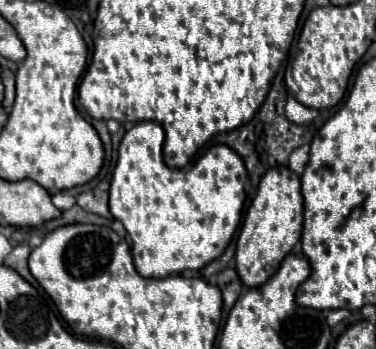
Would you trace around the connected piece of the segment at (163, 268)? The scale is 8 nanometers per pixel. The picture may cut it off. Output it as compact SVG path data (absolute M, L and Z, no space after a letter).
M142 121L134 125L130 131L126 131L120 143L118 163L110 181L110 213L126 227L132 241L130 249L134 265L142 277L168 277L184 269L196 271L220 257L230 243L234 231L238 229L242 205L246 199L244 183L248 179L248 173L244 171L244 163L236 155L236 151L226 145L216 145L192 167L170 169L162 159L162 143L164 129L158 123Z

